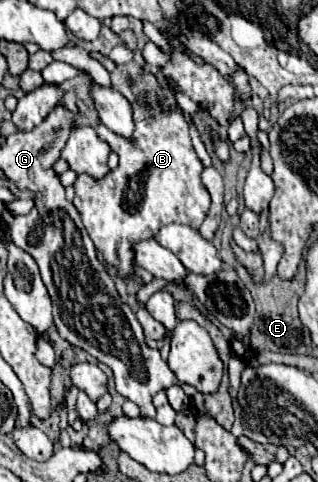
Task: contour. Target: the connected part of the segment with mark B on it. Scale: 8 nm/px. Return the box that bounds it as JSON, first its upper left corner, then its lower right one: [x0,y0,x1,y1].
[73,102,209,278]

